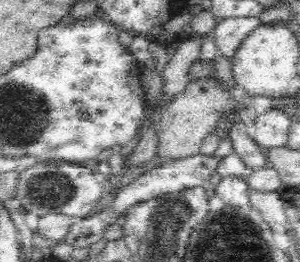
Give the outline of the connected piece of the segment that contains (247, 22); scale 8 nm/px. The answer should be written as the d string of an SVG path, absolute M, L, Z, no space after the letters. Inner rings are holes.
M229 16L221 18L213 30L213 39L219 55L233 59L238 45L262 24L258 16Z

